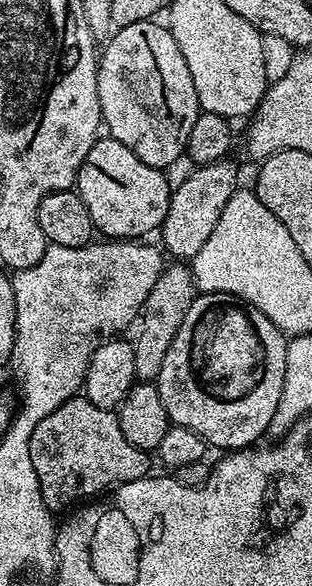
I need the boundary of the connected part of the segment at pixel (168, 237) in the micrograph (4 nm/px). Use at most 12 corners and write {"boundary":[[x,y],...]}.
{"boundary":[[231,158],[175,184],[162,247],[190,261],[237,191]]}

